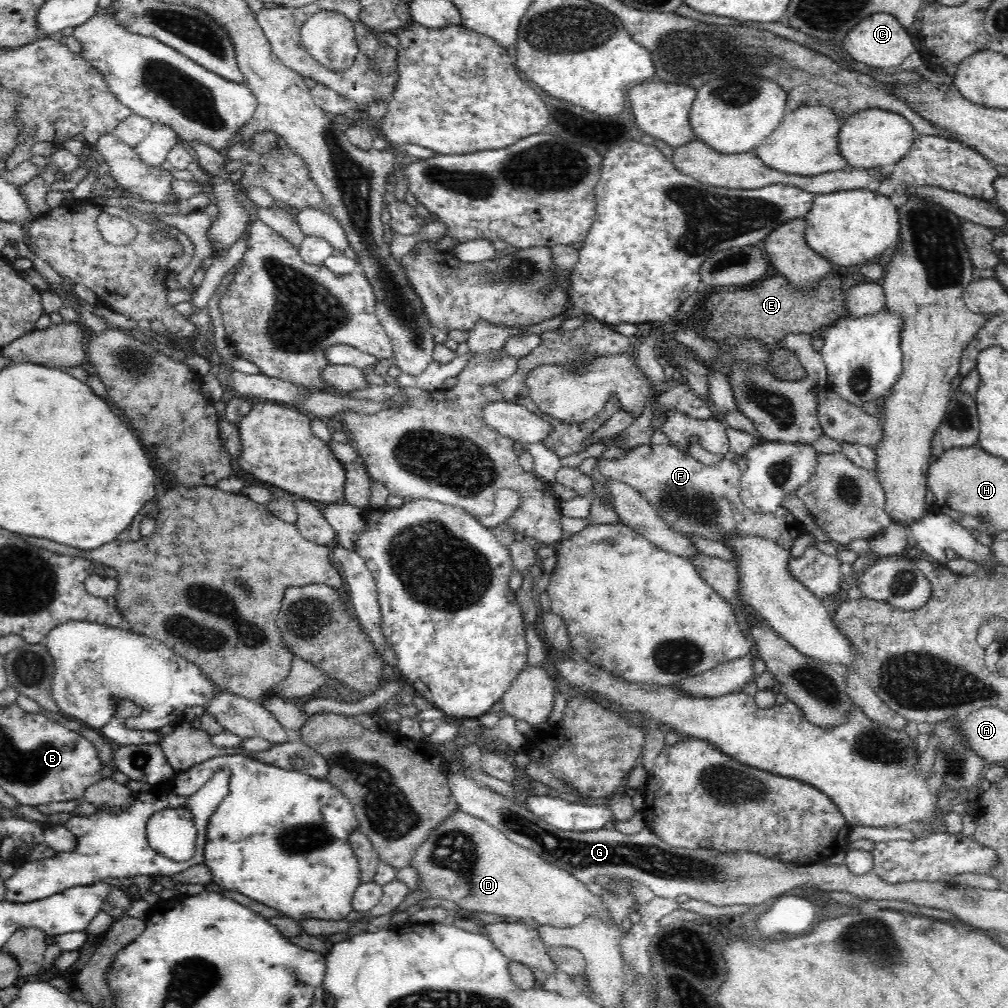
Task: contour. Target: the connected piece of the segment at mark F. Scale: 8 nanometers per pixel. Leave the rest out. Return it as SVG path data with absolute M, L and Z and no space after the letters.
M649 444L626 451L621 458L597 459L597 468L609 480L617 480L635 488L649 502L658 516L688 539L702 537L724 541L733 535L770 540L790 551L805 528L786 507L774 513L757 514L740 499L742 471L740 463L723 459L716 465L704 465L691 455L669 444Z

